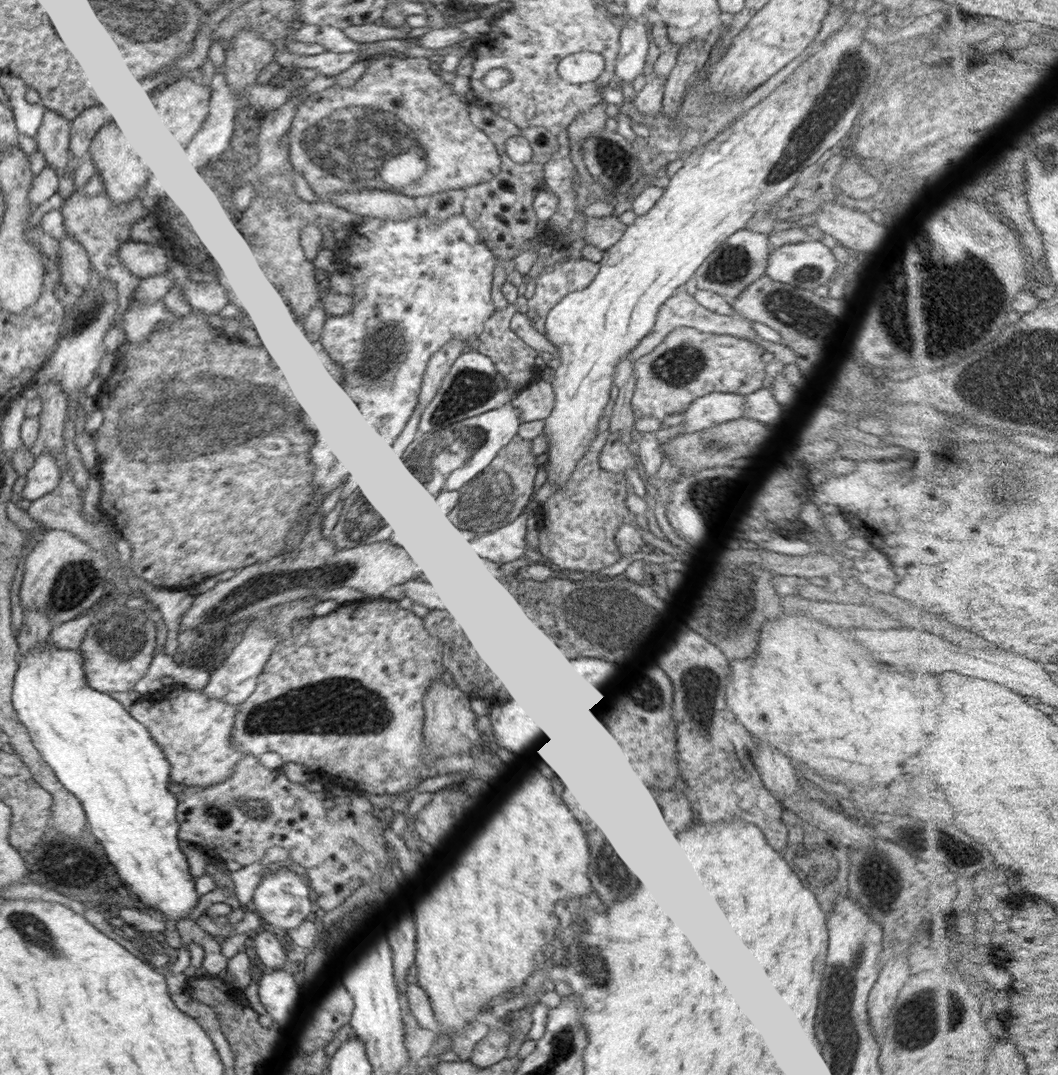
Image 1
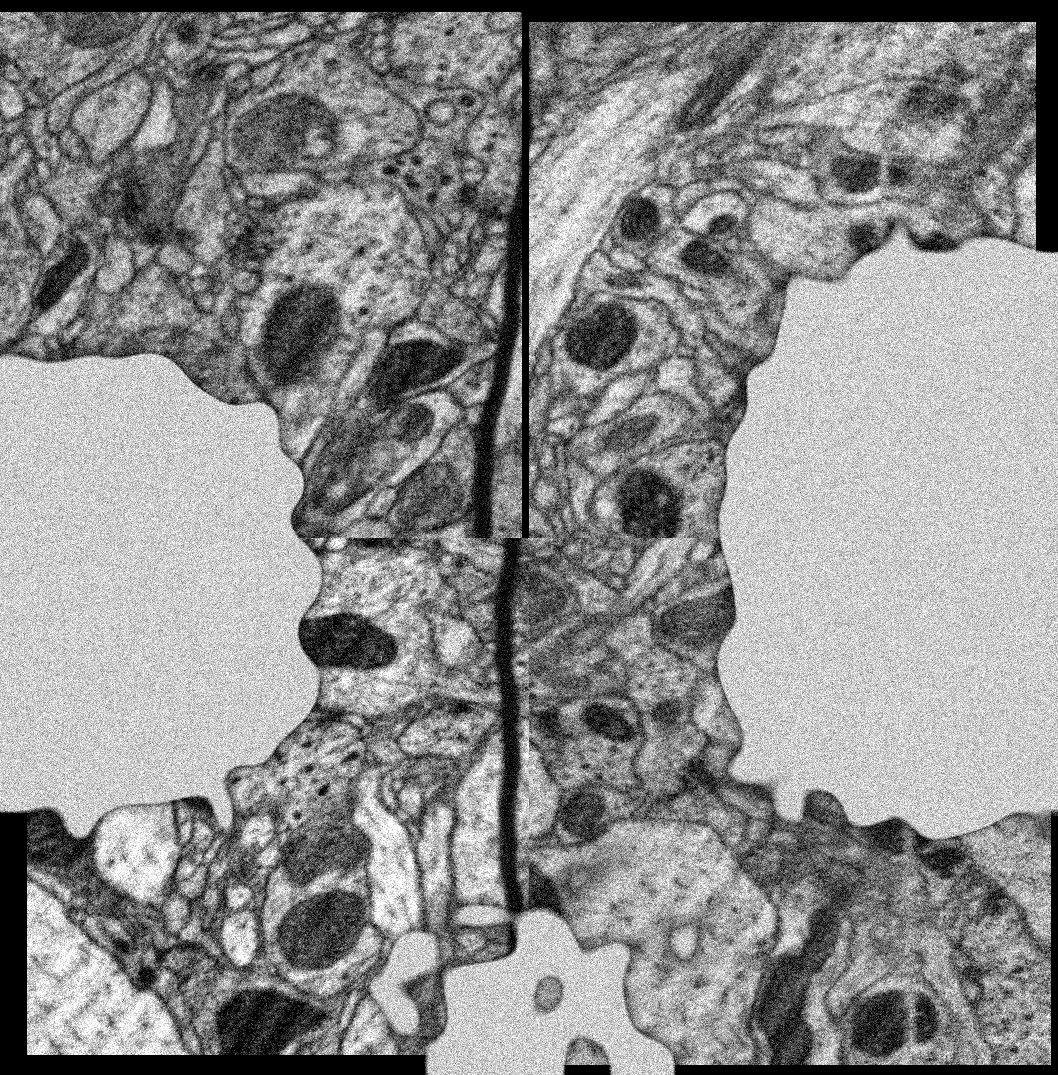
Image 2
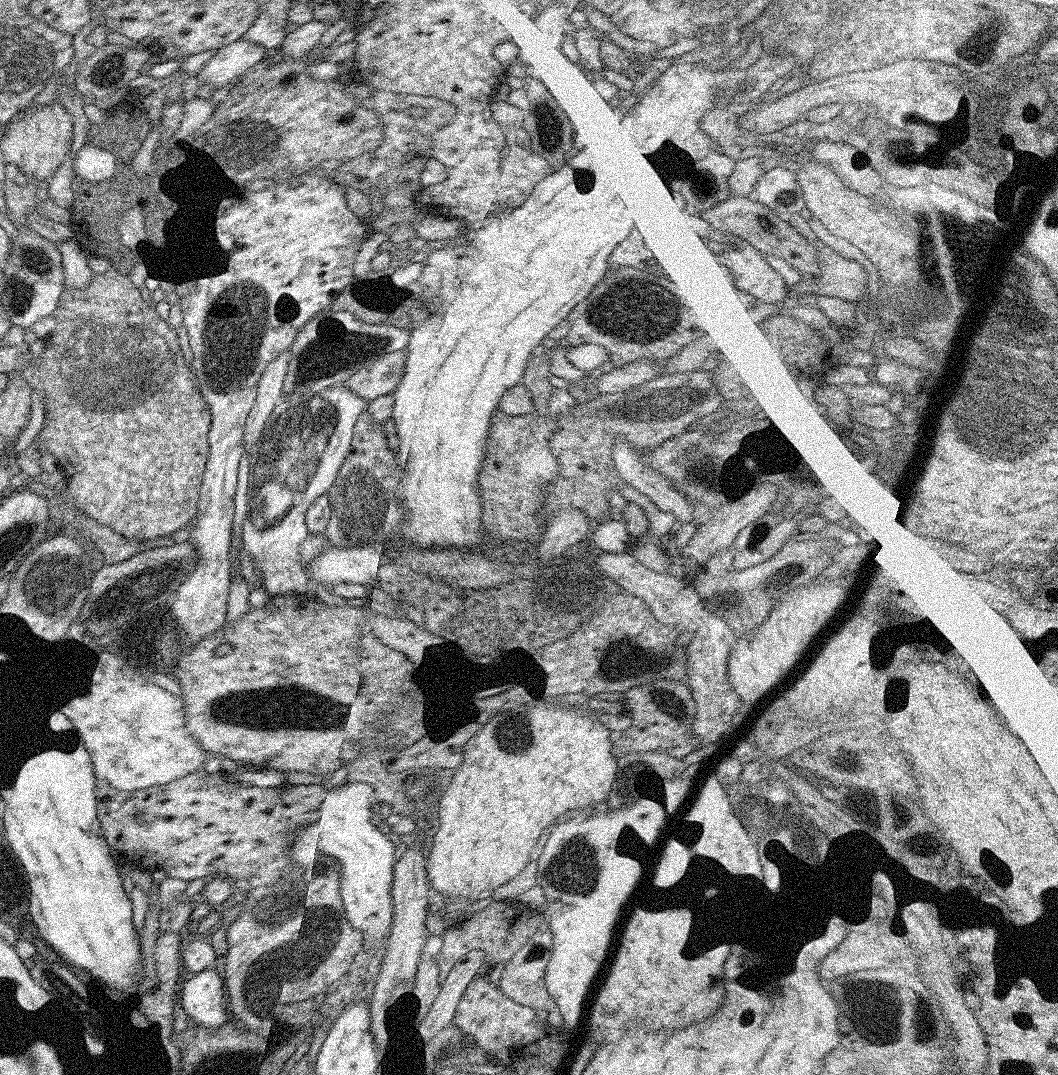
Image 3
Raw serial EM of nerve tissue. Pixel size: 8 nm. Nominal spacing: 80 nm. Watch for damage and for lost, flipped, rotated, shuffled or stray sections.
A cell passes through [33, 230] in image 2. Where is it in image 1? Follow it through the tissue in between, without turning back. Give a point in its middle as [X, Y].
[74, 272]

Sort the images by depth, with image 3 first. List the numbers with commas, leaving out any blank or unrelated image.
3, 2, 1

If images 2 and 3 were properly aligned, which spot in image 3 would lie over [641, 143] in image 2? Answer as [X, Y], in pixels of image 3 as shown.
[700, 120]

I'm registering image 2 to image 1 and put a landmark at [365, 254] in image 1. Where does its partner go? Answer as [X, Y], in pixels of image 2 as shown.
[280, 236]

